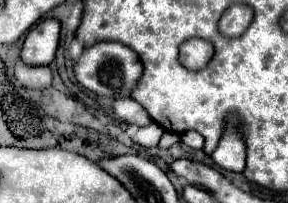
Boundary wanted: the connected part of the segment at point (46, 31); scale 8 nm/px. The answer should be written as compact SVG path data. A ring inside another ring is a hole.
M44 19L24 39L22 61L30 67L46 67L54 61L60 39L60 23L56 19Z

